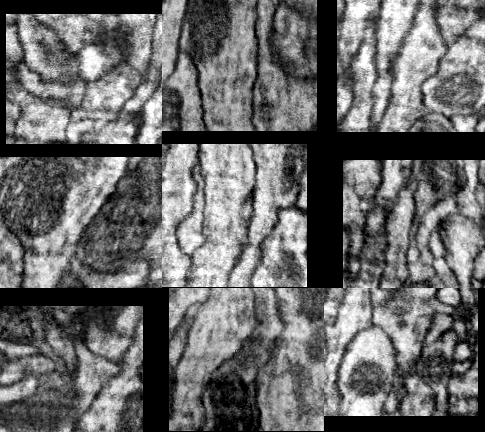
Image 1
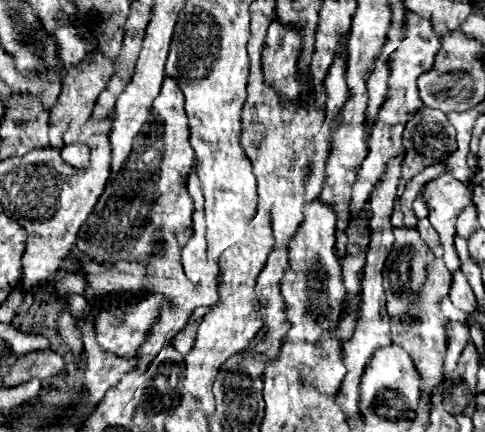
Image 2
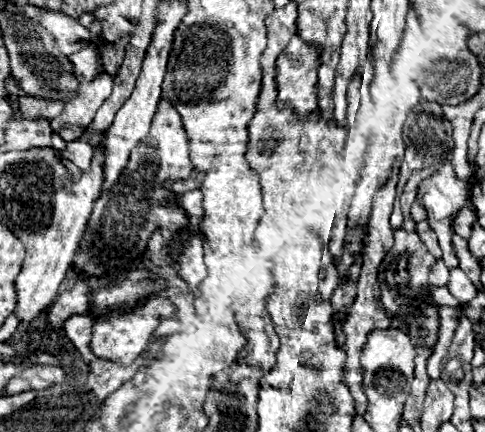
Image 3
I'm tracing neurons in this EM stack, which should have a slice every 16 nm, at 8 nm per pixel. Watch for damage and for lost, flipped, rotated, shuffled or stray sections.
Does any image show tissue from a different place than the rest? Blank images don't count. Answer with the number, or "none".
none

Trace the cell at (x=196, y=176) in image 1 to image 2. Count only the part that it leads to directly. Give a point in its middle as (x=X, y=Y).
(x=194, y=259)

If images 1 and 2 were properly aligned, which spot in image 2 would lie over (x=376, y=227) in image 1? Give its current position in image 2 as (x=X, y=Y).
(x=362, y=197)

